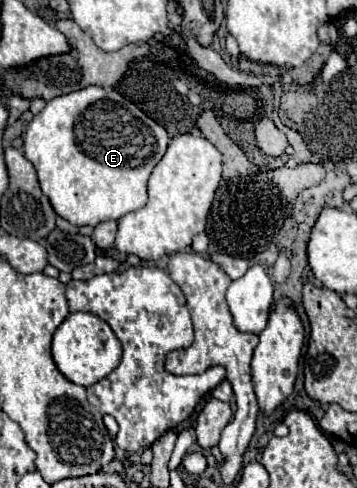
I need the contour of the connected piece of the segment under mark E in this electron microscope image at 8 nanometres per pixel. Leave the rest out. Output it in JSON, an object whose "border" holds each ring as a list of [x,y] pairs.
{"border":[[[96,85],[48,101],[46,107],[28,123],[22,139],[24,157],[34,165],[44,195],[50,199],[54,211],[76,227],[94,227],[108,219],[116,221],[146,205],[146,181],[168,147],[168,133],[164,127],[152,121],[118,91]]]}

